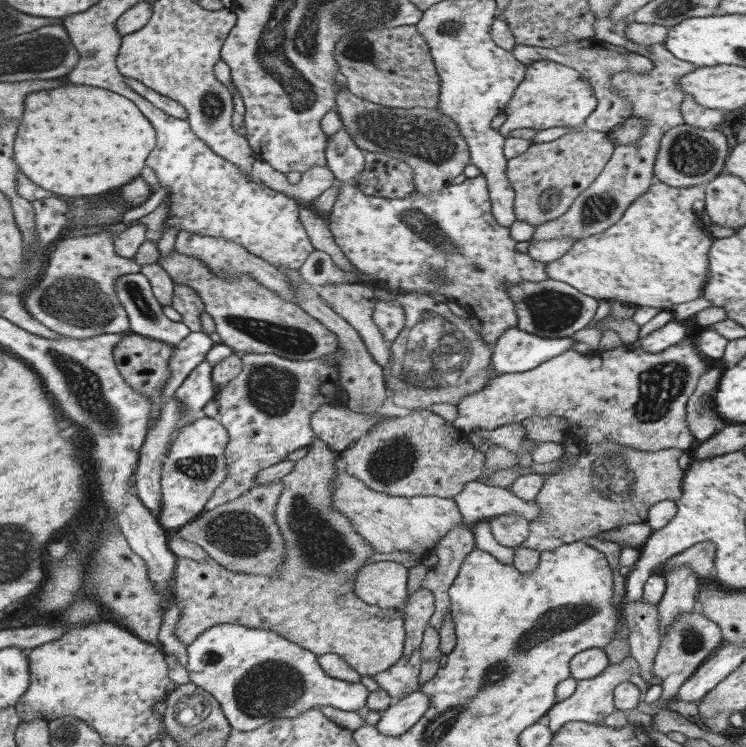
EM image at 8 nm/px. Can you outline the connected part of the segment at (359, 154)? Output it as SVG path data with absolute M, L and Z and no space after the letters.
M343 126L329 135L325 144L326 165L334 178L338 182L351 184L363 169L365 152L357 148Z

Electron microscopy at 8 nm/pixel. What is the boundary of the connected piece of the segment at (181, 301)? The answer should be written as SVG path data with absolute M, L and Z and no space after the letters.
M173 283L171 307L181 315L181 323L190 332L200 332L200 316L204 313L204 305L199 296L183 283Z

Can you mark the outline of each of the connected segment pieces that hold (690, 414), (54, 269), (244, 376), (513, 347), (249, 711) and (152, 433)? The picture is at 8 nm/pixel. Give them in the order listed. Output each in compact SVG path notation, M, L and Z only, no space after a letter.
M713 367L705 370L687 399L685 425L694 441L707 443L711 436L728 426L713 409L713 394L717 392L719 376L721 372Z
M103 224L100 226L100 231L93 234L68 239L60 238L52 252L47 254L41 277L35 281L34 286L29 291L21 295L22 306L26 312L53 333L83 339L128 331L128 319L124 309L115 297L113 286L115 279L119 279L123 274L139 272L140 266L131 258L123 258L115 254L111 238L118 233L117 231L107 230L108 225L111 224Z
M336 350L324 358L309 361L295 361L280 358L275 354L240 354L242 369L233 380L218 387L213 401L217 406L217 421L225 428L228 441L223 452L223 467L227 469L225 480L213 490L213 496L204 504L204 510L211 510L217 505L235 500L253 485L253 478L259 470L277 464L287 454L303 446L309 446L315 435L310 426L311 414L327 404L337 404L339 398L337 386L339 380L340 359L342 352Z
M511 328L505 330L495 342L487 369L499 375L529 371L568 352L571 345L571 337L545 339Z
M221 623L209 626L197 634L185 647L187 676L189 683L197 685L208 692L213 701L217 702L223 716L231 729L251 731L265 722L279 717L295 717L307 709L329 705L344 712L359 713L366 706L369 691L361 683L349 683L327 676L319 664L317 657L297 643L289 642L273 631L265 629L250 629L235 623Z
M169 397L159 410L158 422L149 429L139 449L138 462L134 470L134 491L141 504L157 517L161 506L160 470L166 456L168 444L175 433L180 417L180 406Z

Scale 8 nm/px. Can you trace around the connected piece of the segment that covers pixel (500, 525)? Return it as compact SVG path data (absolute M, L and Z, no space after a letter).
M501 514L490 519L493 538L505 547L519 547L527 538L529 522L515 514Z

